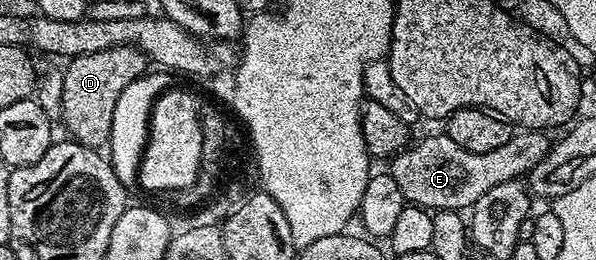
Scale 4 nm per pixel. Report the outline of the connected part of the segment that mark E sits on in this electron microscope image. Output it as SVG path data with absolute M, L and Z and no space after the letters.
M517 131L511 139L507 139L507 143L503 143L503 147L495 147L495 151L476 153L463 150L449 136L438 133L402 149L392 158L389 172L408 204L430 211L463 211L472 208L481 196L491 191L491 187L528 175L549 154L551 141L545 136L541 131Z

